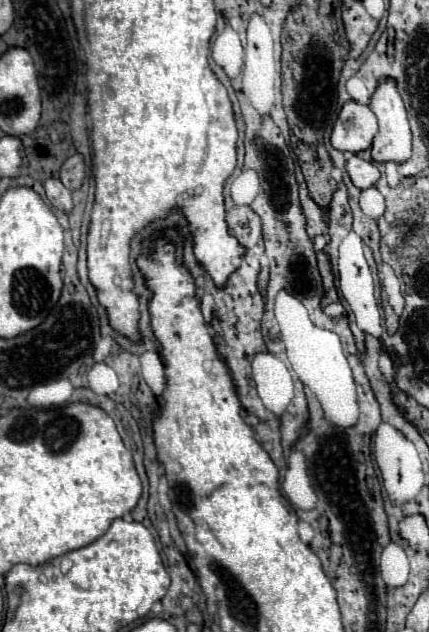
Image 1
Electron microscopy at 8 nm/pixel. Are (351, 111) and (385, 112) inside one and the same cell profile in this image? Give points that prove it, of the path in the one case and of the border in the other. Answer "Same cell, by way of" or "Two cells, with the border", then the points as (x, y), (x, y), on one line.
Two cells, with the border (369, 105), (370, 110), (376, 115), (378, 123), (378, 131), (374, 136), (369, 151)

